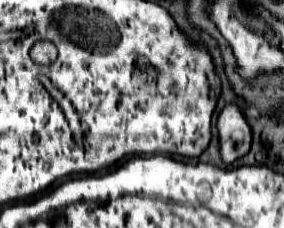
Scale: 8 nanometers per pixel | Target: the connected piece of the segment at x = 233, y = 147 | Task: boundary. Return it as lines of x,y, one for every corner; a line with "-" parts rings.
225,106
217,118
219,152
223,164
233,164
245,156
251,146
251,128
237,106

